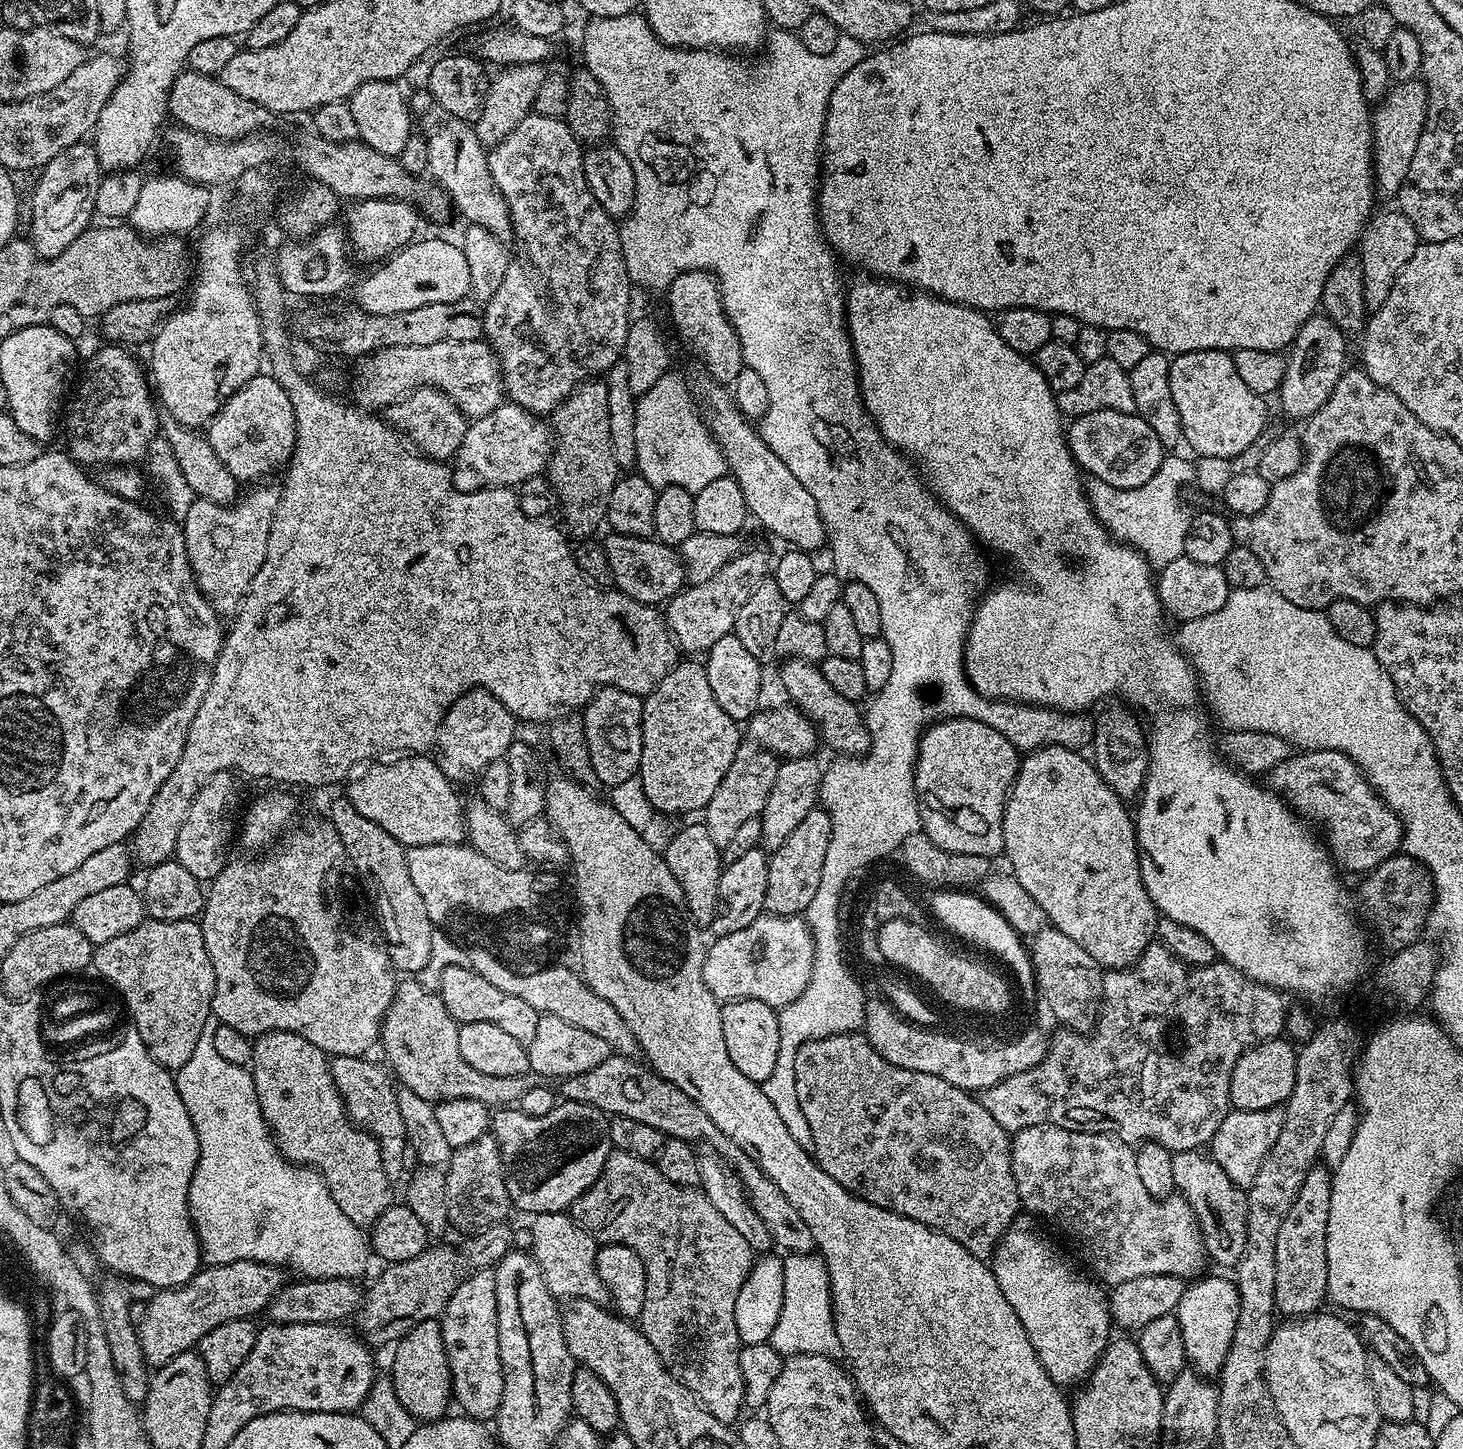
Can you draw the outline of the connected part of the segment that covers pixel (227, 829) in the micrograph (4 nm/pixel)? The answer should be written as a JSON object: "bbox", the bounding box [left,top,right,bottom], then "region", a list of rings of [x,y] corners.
{"bbox":[175,772,244,882],"region":[[[219,772],[195,796],[187,818],[179,828],[175,859],[201,882],[211,882],[229,863],[227,856],[243,815],[244,794],[241,780],[231,772]]]}

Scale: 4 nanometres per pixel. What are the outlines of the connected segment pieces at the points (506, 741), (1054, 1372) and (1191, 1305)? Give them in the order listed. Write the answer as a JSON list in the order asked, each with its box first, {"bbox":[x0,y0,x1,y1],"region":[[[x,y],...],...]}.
[{"bbox":[434,690,518,782],"region":[[[483,690],[463,692],[448,707],[436,731],[434,748],[440,751],[438,763],[442,774],[453,782],[475,781],[490,762],[507,757],[508,747],[518,736],[516,727],[516,717],[498,698],[494,698],[494,694]]]},{"bbox":[990,1215,1114,1385],"region":[[[1017,1215],[997,1242],[990,1257],[990,1267],[998,1286],[1002,1286],[1002,1294],[1006,1294],[1006,1302],[1014,1306],[1018,1322],[1026,1326],[1026,1334],[1046,1374],[1050,1374],[1050,1378],[1058,1385],[1079,1385],[1088,1379],[1092,1367],[1099,1362],[1100,1356],[1110,1343],[1108,1331],[1114,1328],[1110,1300],[1106,1292],[1103,1292],[1105,1289],[1095,1279],[1089,1278],[1083,1271],[1080,1273],[1068,1261],[1067,1254],[1050,1237],[1043,1236],[1038,1229],[1032,1228],[1032,1223],[1034,1220],[1031,1215]]]},{"bbox":[1174,1276,1240,1378],"region":[[[1203,1276],[1193,1279],[1185,1287],[1174,1314],[1182,1330],[1182,1342],[1188,1355],[1187,1363],[1193,1369],[1216,1378],[1219,1377],[1226,1362],[1230,1342],[1234,1342],[1234,1326],[1238,1322],[1240,1295],[1229,1277],[1227,1280],[1224,1276]]]}]

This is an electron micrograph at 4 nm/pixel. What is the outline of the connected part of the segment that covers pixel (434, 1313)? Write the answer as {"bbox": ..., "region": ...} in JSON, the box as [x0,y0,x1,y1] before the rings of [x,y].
{"bbox":[354,1222,514,1346],"region":[[[504,1222],[486,1226],[479,1232],[465,1235],[464,1244],[457,1248],[433,1247],[418,1254],[418,1258],[406,1258],[406,1262],[388,1264],[385,1272],[363,1293],[360,1307],[354,1313],[355,1331],[369,1345],[392,1346],[420,1322],[437,1319],[464,1279],[478,1270],[495,1269],[498,1261],[513,1251],[514,1232],[507,1226]]]}

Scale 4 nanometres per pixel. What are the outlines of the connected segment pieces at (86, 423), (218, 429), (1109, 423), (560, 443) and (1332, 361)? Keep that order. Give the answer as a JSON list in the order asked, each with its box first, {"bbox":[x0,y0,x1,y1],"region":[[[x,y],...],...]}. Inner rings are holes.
[{"bbox":[67,346,158,466],"region":[[[104,346],[88,360],[72,409],[67,409],[67,451],[81,465],[132,466],[148,456],[150,442],[158,435],[156,406],[149,377],[124,346]]]},{"bbox":[206,374,296,481],"region":[[[257,374],[220,407],[218,415],[207,425],[206,435],[210,446],[214,446],[214,454],[222,458],[236,480],[263,481],[260,479],[270,475],[272,468],[283,469],[296,450],[296,419],[290,394],[282,390],[274,377]]]},{"bbox":[1066,410,1166,488],"region":[[[1094,410],[1094,414],[1075,417],[1067,425],[1066,435],[1068,448],[1081,469],[1115,488],[1141,488],[1154,478],[1166,455],[1158,434],[1136,412]]]},{"bbox":[546,378,618,538],"region":[[[593,378],[590,380],[583,381],[576,386],[576,391],[571,392],[567,398],[560,403],[559,408],[556,409],[554,413],[554,419],[556,419],[556,428],[554,424],[554,443],[552,446],[552,455],[548,458],[548,466],[546,469],[546,479],[549,484],[552,485],[552,491],[554,493],[555,499],[560,499],[560,508],[564,511],[564,520],[568,523],[567,531],[571,533],[573,537],[576,538],[588,538],[592,531],[595,530],[599,524],[603,525],[605,523],[606,517],[608,515],[608,503],[610,502],[610,494],[614,490],[616,481],[618,479],[618,469],[616,463],[614,462],[614,450],[610,450],[610,410],[606,406],[606,394],[608,393],[607,383],[603,379]]]},{"bbox":[1278,314,1346,422],"region":[[[1314,314],[1298,330],[1286,356],[1284,377],[1278,393],[1280,408],[1290,419],[1303,422],[1328,401],[1338,378],[1346,371],[1344,340],[1345,333],[1337,330],[1323,314]]]}]

